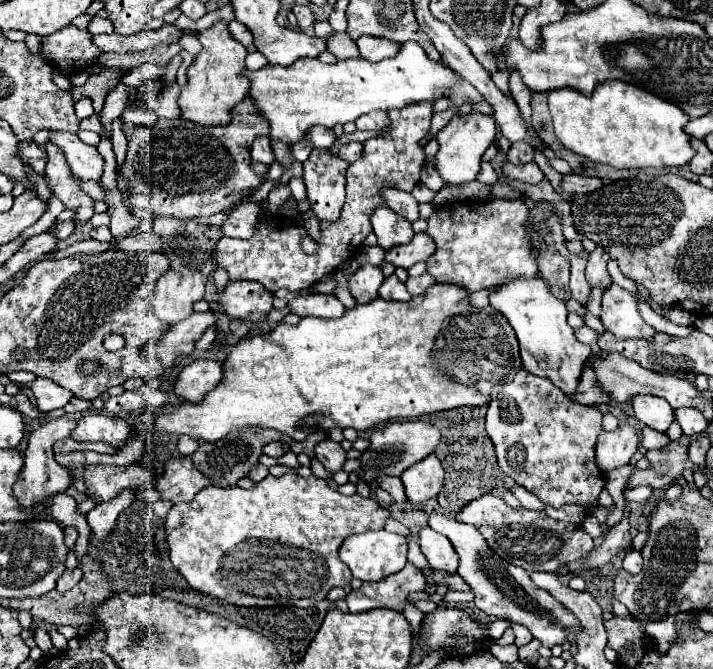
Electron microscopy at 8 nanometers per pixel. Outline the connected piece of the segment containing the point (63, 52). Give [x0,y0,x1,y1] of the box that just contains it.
[43,25,101,75]

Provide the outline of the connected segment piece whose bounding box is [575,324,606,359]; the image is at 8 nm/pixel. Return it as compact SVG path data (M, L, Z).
M584 324L583 326L575 330L575 336L578 341L584 344L588 344L591 347L592 354L595 355L595 357L599 359L601 359L601 357L605 357L605 352L602 352L600 347L598 346L597 333L592 328Z

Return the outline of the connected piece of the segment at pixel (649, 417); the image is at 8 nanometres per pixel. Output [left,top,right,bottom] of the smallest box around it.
[632,395,673,433]

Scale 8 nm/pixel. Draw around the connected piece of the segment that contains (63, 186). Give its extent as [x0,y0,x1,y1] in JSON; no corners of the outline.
[47,143,93,227]

